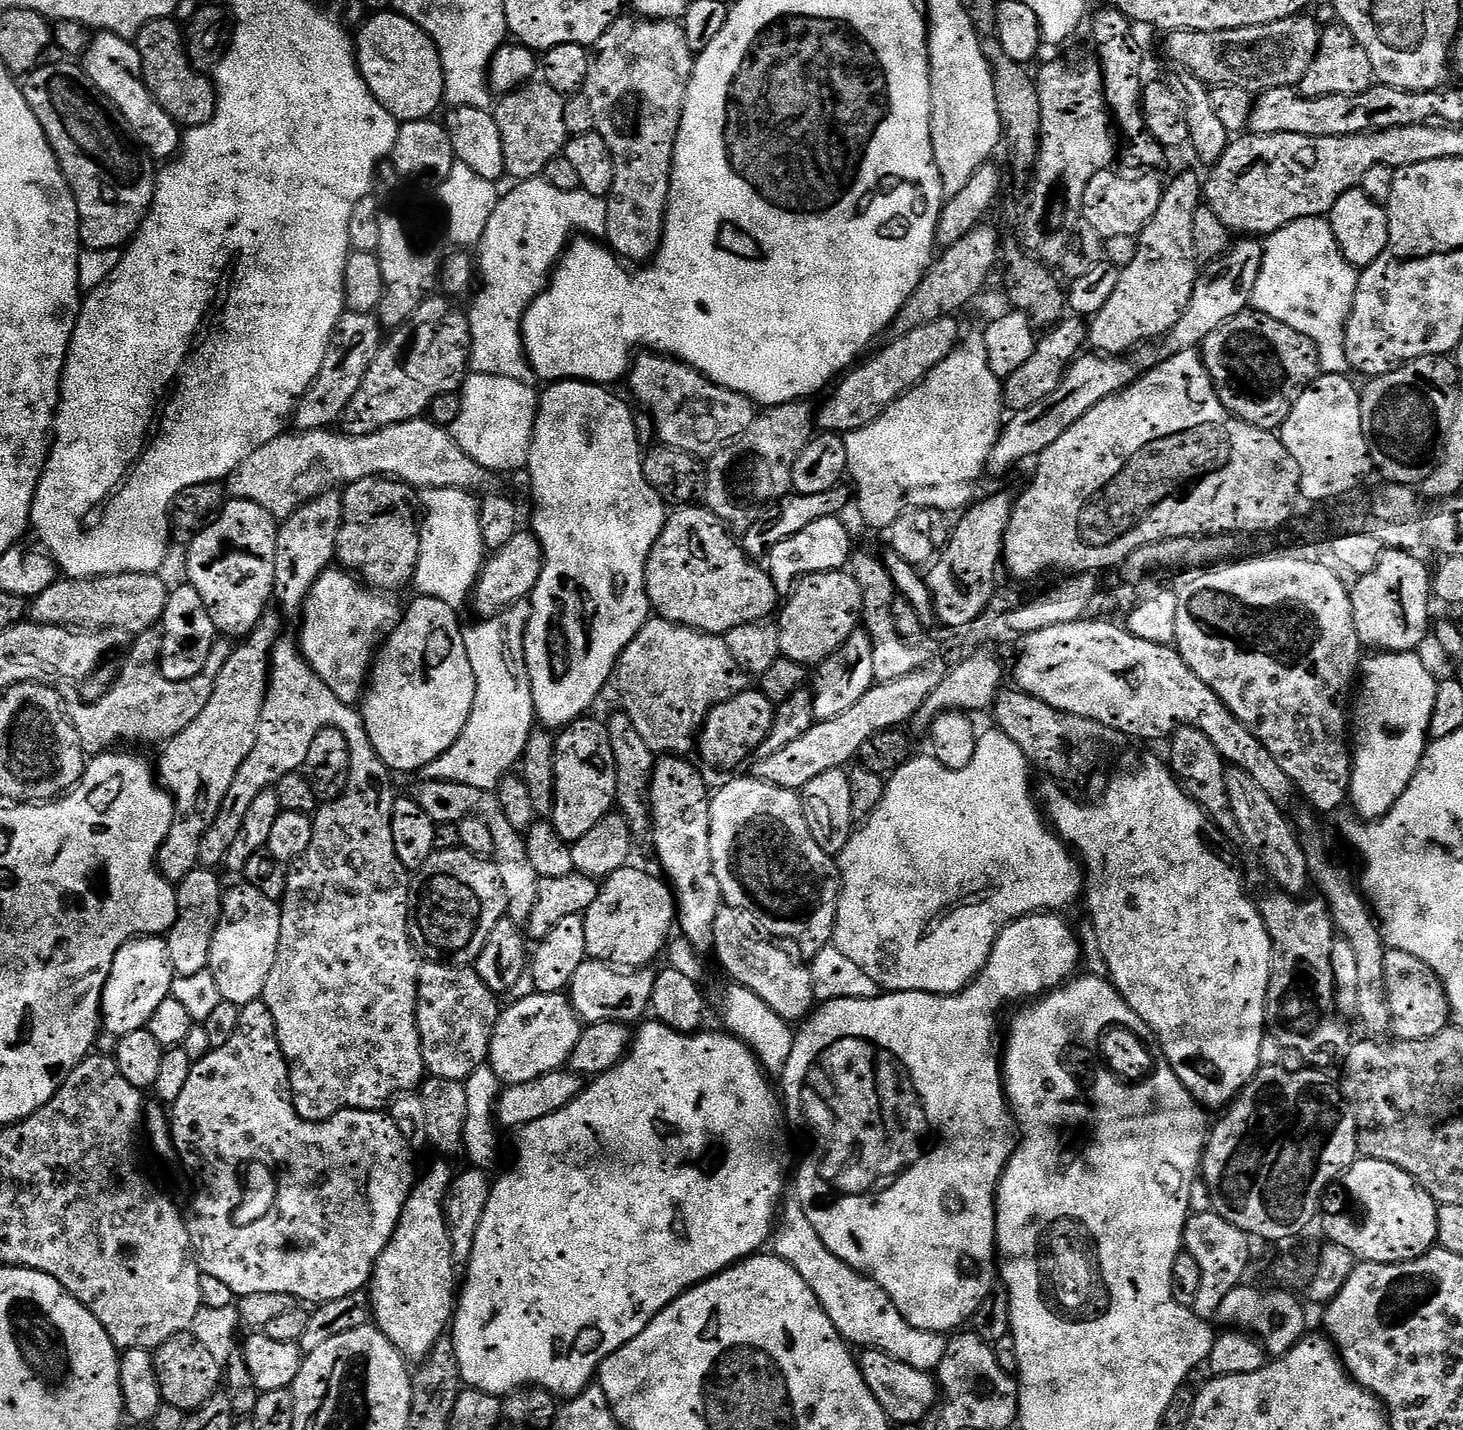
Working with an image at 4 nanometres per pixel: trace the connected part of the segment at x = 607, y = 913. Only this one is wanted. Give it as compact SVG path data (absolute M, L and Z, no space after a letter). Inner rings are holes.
M629 866L610 874L600 884L594 906L583 915L586 950L591 959L603 960L624 970L644 970L659 952L661 955L667 949L678 920L676 898L671 887L657 876Z

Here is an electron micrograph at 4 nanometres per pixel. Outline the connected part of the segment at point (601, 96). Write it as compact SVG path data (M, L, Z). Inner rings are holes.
M639 14L628 15L617 16L610 30L606 30L606 34L591 45L592 61L583 95L590 98L590 107L594 109L594 131L606 138L606 146L610 146L610 154L614 158L614 186L606 197L608 213L603 239L621 261L633 260L636 266L644 266L659 252L664 237L672 159L692 77L694 53L686 42L683 23L650 20Z

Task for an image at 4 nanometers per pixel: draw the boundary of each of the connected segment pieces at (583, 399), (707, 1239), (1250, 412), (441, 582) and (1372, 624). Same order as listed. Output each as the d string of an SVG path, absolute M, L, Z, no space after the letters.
M557 380L549 383L545 388L548 389L545 392L541 391L536 401L536 425L526 465L528 480L532 483L532 500L536 503L536 513L532 516L530 528L540 539L544 551L544 566L530 597L524 649L536 719L549 730L563 730L575 720L581 719L587 713L584 711L599 698L600 691L610 684L620 655L650 619L648 591L644 589L644 563L648 560L654 542L658 542L658 534L662 534L670 512L662 497L653 490L650 482L646 482L644 477L642 441L636 429L636 416L628 409L626 401L619 400L605 385L594 384L587 380Z
M659 1022L648 1023L641 1023L635 1029L628 1055L610 1071L595 1077L570 1106L519 1129L516 1165L512 1172L493 1183L490 1202L486 1202L482 1222L478 1222L474 1250L466 1266L468 1277L465 1280L463 1277L450 1325L460 1378L467 1387L501 1398L529 1386L544 1389L556 1398L574 1397L593 1383L603 1360L626 1346L626 1342L638 1338L663 1308L694 1285L757 1255L763 1249L760 1247L767 1240L769 1243L773 1235L782 1204L780 1195L784 1192L784 1136L780 1133L782 1104L777 1089L776 1092L772 1089L773 1081L761 1068L754 1053L731 1034L700 1030L688 1035Z
M1255 310L1239 312L1207 336L1202 345L1202 359L1222 406L1247 424L1269 430L1279 429L1286 422L1290 410L1294 410L1294 402L1298 402L1312 381L1321 375L1318 350L1306 334L1298 334L1298 330L1286 326L1286 322L1278 322L1278 318Z
M429 488L419 493L423 515L426 517L426 530L420 533L420 557L416 567L415 591L421 596L438 598L453 606L469 603L470 593L475 589L480 570L484 567L486 549L484 546L484 525L482 523L482 508L475 504L469 493L458 488Z
M1388 550L1370 570L1370 574L1359 577L1355 581L1352 593L1352 609L1354 610L1354 630L1358 630L1358 638L1361 645L1368 650L1379 650L1382 652L1416 652L1419 644L1424 639L1429 639L1430 624L1428 628L1428 611L1434 605L1434 593L1432 591L1432 576L1430 568L1408 550Z

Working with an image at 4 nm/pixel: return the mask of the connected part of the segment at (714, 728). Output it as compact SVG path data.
M758 690L739 692L734 698L722 702L709 710L704 720L704 727L698 733L698 753L712 768L736 768L748 760L748 755L755 753L760 744L772 732L774 705Z

